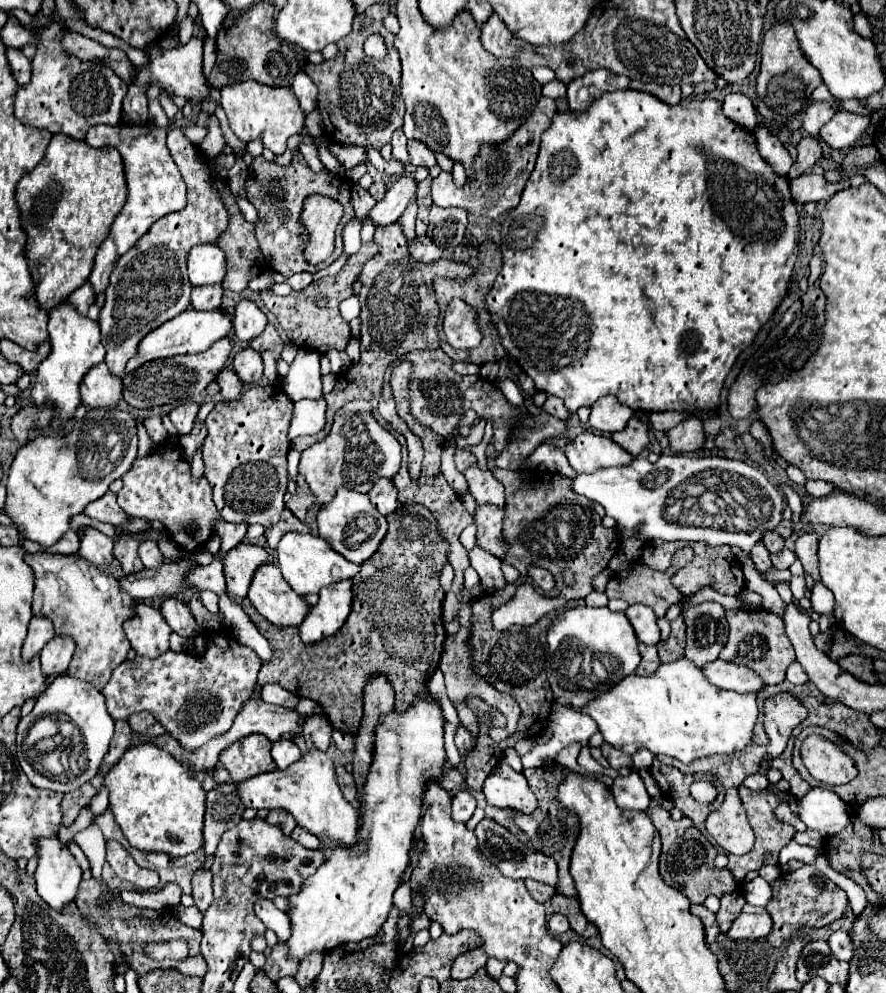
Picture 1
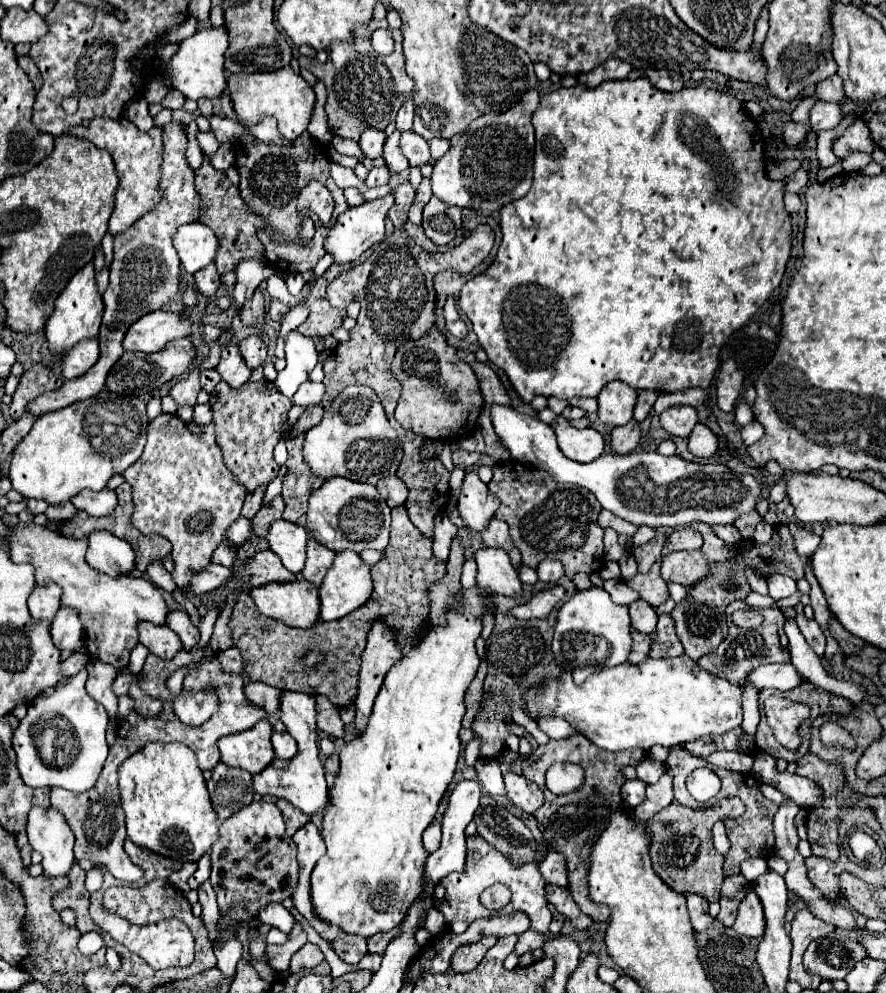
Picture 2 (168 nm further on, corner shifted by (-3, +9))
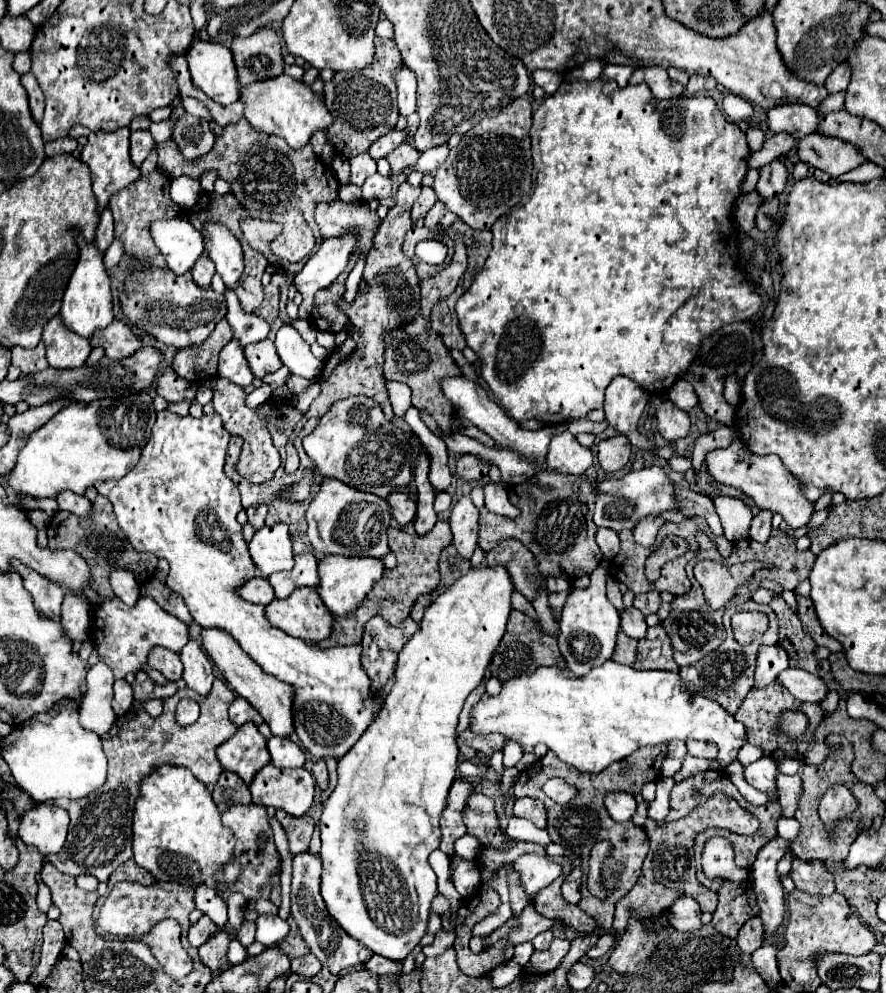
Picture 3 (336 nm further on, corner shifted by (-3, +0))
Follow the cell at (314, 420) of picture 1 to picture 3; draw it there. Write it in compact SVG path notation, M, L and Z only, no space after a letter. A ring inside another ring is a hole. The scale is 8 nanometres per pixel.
M290 375L290 377L288 377L288 381L286 381L286 387L288 387L292 393L296 393L296 395L298 395L298 393L302 393L304 389L308 389L308 385L310 385L310 383L314 383L314 381L304 381L302 377Z

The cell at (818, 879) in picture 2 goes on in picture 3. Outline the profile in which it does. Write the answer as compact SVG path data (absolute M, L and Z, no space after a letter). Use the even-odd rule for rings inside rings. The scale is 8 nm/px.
M794 859L792 869L790 869L790 879L794 881L796 889L808 891L808 893L828 895L828 893L834 893L834 889L836 889L834 877L822 861Z

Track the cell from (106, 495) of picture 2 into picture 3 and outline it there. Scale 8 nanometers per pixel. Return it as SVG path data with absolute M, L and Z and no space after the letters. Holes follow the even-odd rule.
M68 491L60 493L60 497L56 497L56 503L58 503L58 509L80 515L80 517L86 517L92 509L92 503L86 497L76 495L76 493L68 493Z

